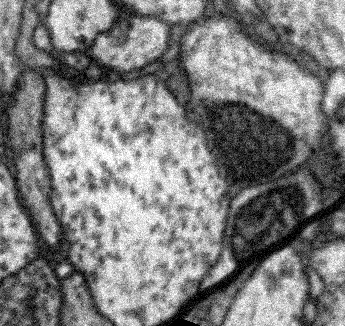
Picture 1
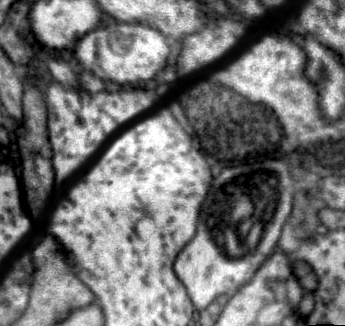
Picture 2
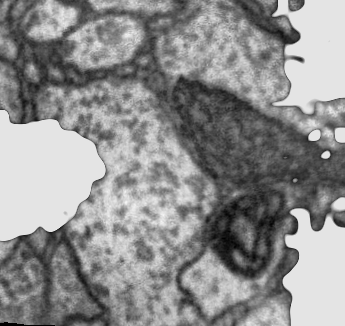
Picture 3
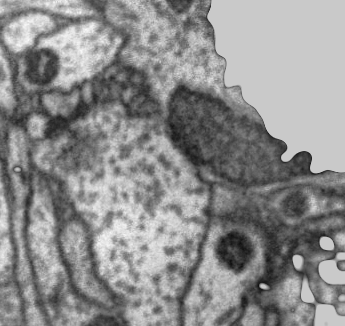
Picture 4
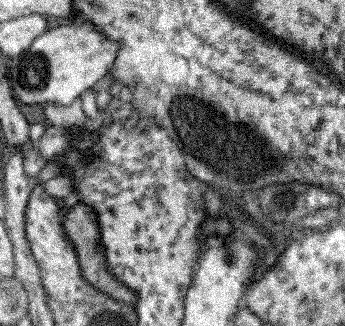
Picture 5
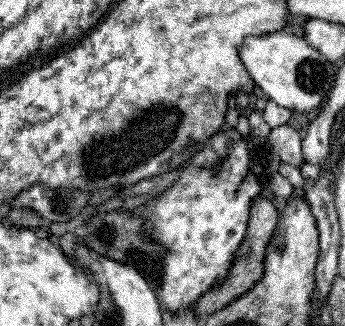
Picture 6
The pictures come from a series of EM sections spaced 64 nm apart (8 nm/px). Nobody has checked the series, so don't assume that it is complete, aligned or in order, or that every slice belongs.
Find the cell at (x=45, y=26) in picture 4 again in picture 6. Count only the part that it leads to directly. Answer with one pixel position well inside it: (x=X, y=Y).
(x=333, y=41)

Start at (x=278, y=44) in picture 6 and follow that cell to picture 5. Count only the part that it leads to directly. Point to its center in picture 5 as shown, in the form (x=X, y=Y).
(x=64, y=63)

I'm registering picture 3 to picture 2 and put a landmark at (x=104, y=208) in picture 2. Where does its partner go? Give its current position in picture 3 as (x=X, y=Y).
(x=114, y=224)

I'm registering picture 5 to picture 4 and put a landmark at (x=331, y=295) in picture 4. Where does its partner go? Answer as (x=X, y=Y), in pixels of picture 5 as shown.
(x=325, y=297)

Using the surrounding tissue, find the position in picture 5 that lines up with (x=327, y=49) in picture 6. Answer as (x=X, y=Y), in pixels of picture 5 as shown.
(x=10, y=45)

